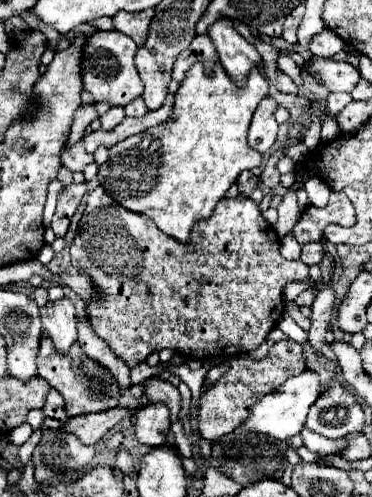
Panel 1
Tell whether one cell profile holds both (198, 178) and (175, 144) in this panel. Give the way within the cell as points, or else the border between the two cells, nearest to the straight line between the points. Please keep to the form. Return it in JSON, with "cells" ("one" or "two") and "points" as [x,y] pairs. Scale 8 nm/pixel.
{"cells":"one","points":[[195,176]]}

